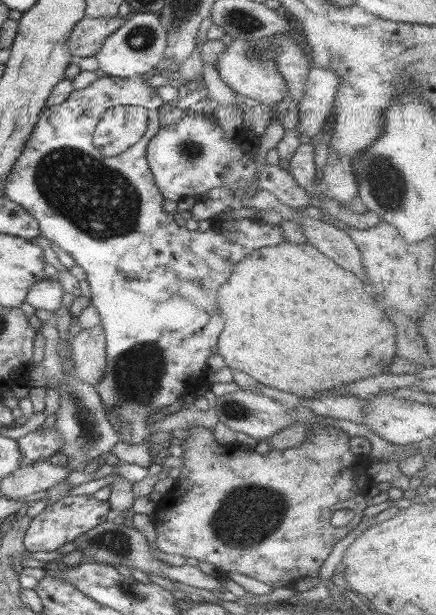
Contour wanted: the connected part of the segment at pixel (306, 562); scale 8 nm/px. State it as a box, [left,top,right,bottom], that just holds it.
[152,421,368,588]

